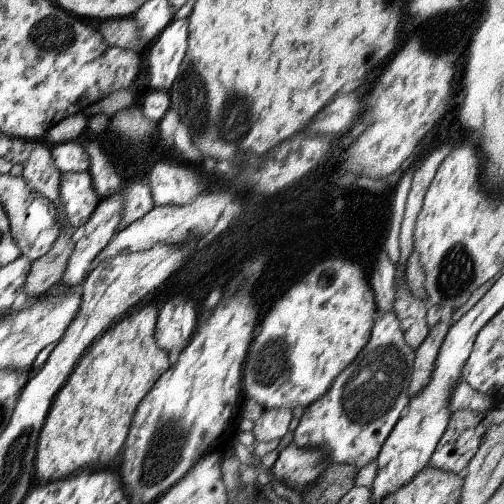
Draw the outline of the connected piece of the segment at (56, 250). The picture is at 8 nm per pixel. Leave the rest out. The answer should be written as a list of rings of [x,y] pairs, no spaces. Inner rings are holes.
[[[66,218],[66,223],[61,226],[60,234],[52,248],[43,257],[31,261],[23,292],[30,297],[38,297],[61,282],[70,255],[76,246],[76,243],[72,242],[75,230]]]

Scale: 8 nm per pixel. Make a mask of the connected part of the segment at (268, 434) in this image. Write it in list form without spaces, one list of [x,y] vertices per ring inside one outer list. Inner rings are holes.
[[[280,408],[278,410],[265,410],[254,424],[253,434],[256,442],[270,442],[282,440],[288,432],[293,412]]]

